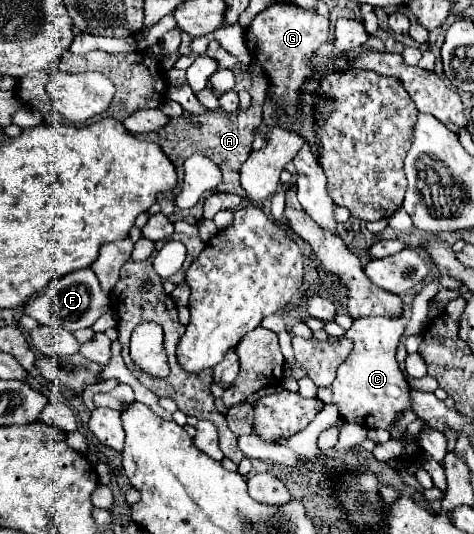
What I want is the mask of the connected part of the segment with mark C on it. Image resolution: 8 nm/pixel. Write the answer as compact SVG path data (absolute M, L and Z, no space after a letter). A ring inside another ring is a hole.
M414 295L404 297L404 317L390 319L390 317L364 317L352 323L346 331L346 337L354 343L350 357L338 367L338 375L330 387L318 387L318 399L322 403L332 403L338 407L340 417L346 423L360 423L370 429L388 429L394 421L396 413L410 411L408 391L410 385L396 363L396 345L398 337L402 335L410 315L412 315L412 301Z

